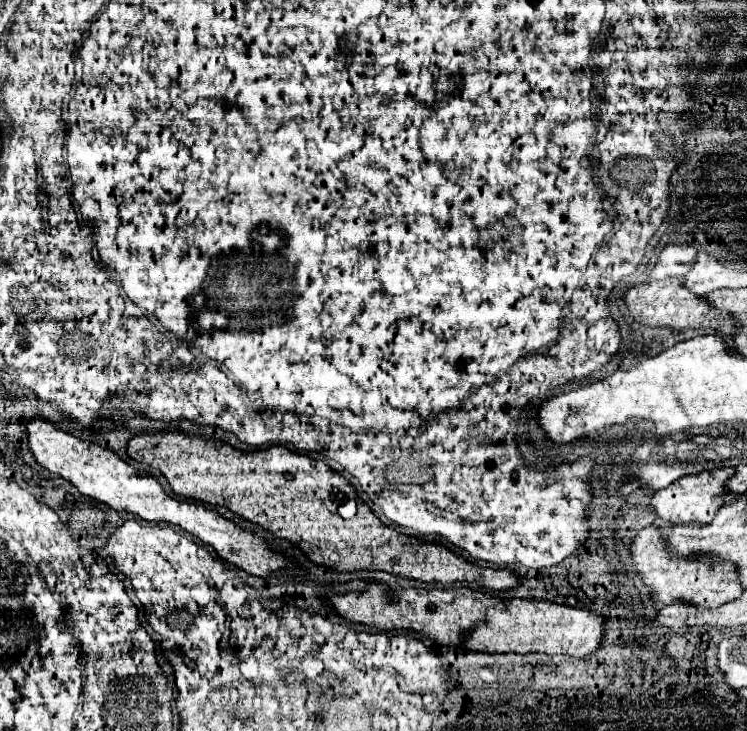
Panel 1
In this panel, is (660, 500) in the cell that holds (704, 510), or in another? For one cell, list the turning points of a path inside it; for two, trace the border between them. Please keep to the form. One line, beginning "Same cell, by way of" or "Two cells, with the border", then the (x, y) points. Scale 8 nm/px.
Same cell, by way of (678, 500)

